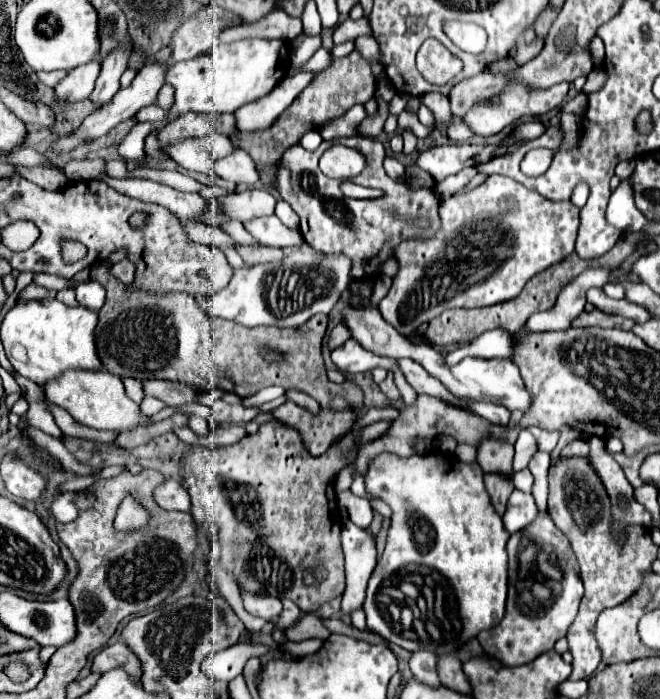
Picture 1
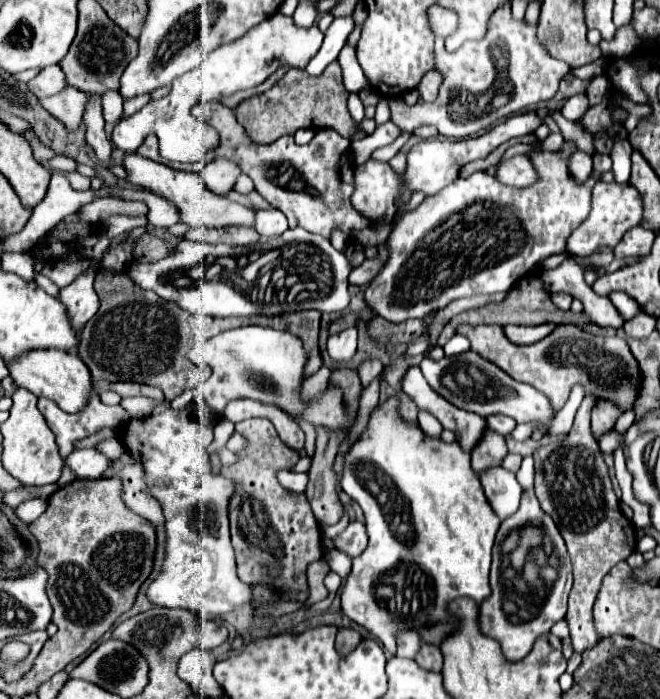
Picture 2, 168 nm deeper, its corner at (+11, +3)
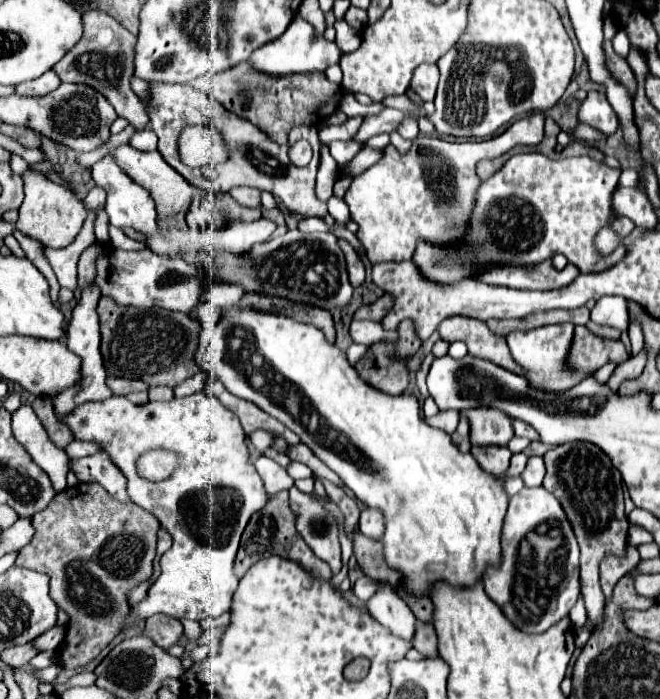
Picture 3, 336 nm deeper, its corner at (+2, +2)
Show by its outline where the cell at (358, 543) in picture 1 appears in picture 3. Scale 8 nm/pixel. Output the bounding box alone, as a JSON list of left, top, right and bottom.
[360,507,384,539]

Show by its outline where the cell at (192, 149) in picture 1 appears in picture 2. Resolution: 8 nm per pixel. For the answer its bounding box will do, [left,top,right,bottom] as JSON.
[199,156,241,194]

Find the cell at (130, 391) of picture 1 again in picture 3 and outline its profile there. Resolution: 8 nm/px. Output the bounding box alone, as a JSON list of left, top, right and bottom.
[56,393,268,631]

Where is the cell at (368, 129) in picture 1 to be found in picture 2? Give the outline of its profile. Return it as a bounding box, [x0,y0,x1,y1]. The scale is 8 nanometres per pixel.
[237,62,361,144]

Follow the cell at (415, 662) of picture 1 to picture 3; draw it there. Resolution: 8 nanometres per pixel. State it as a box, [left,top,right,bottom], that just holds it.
[366,589,416,641]

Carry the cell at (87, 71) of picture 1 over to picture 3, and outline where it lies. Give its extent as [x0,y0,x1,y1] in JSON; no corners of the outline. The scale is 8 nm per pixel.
[14,71,60,97]

